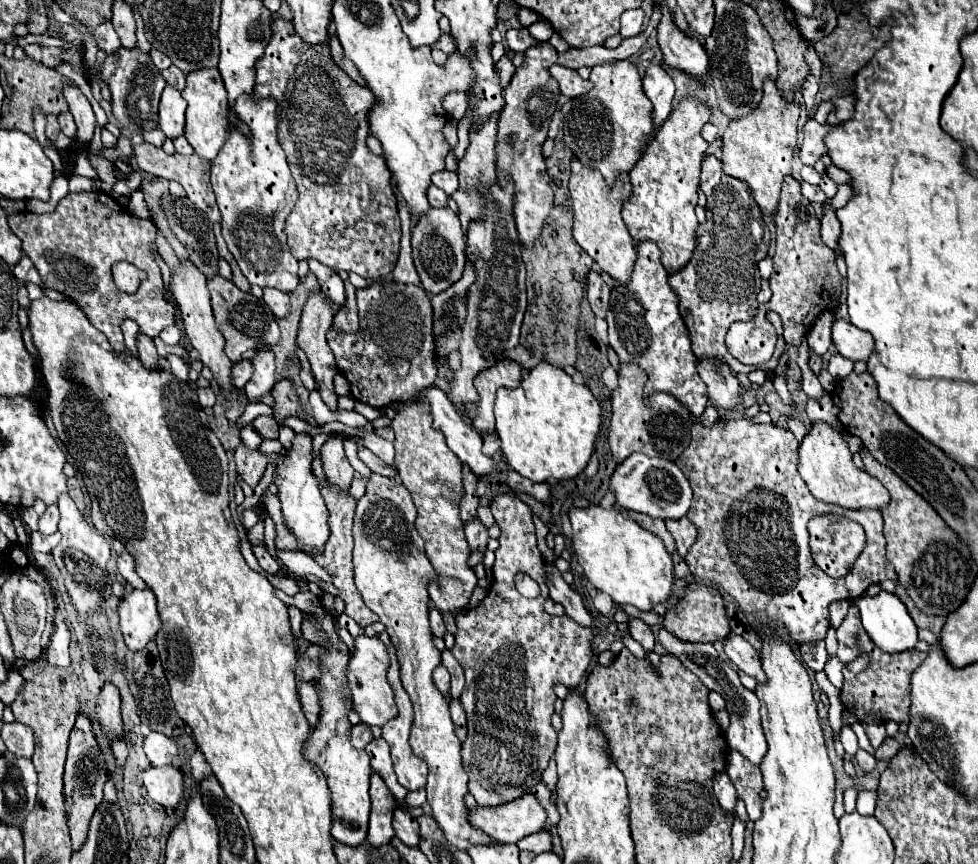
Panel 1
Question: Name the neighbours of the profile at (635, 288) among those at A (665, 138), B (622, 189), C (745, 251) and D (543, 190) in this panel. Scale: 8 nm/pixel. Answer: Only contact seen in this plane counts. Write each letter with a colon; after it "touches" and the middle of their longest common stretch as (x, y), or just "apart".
A: touches (660, 253)
B: touches (632, 268)
C: touches (681, 316)
D: apart

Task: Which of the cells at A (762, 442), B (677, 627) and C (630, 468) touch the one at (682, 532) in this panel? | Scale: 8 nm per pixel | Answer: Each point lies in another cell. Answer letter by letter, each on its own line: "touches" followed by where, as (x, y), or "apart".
A: touches (696, 534)
B: apart
C: touches (675, 519)

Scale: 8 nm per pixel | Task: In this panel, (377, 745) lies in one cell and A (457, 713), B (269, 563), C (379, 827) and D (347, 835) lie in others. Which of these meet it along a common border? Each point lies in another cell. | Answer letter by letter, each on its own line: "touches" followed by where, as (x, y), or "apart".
A: apart
B: apart
C: touches (387, 787)
D: touches (369, 760)

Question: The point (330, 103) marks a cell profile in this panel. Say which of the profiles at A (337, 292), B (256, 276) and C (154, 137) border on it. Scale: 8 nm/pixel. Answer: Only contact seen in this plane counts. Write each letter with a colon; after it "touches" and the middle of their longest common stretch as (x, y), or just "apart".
A: touches (323, 264)
B: touches (289, 170)
C: apart

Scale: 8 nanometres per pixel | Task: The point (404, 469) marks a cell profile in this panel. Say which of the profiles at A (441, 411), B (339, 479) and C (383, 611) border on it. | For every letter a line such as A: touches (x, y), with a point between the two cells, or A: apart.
A: touches (439, 430)
B: apart
C: touches (421, 538)

